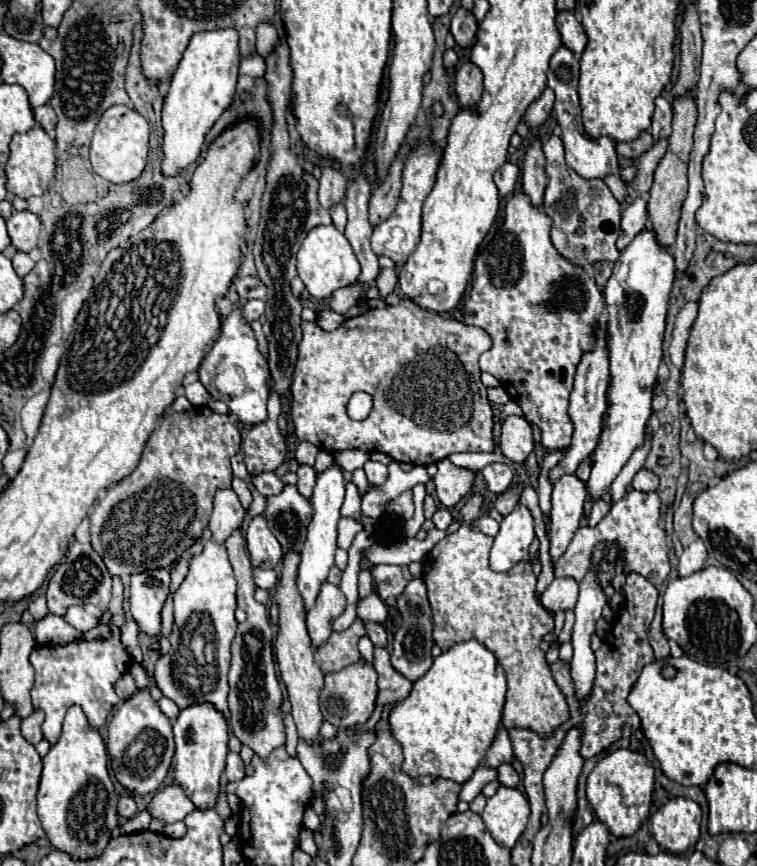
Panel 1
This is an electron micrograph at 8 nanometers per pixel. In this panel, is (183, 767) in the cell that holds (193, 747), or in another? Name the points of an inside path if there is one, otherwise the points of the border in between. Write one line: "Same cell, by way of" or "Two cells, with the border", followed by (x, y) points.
Same cell, by way of (181, 761)

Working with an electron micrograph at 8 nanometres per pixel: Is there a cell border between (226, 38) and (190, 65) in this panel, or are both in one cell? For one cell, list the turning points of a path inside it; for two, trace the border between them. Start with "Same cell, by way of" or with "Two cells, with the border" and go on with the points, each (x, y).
Same cell, by way of (202, 50)

